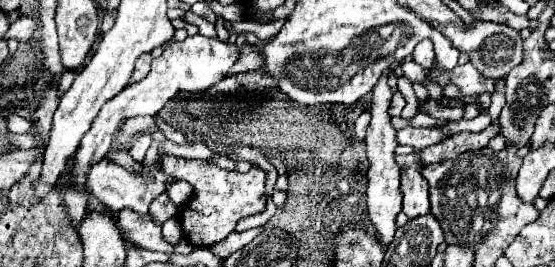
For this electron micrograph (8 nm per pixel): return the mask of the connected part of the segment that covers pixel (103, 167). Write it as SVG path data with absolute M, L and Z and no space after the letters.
M105 159L105 161L97 163L97 165L93 165L91 171L89 171L89 193L95 195L105 207L109 207L113 212L119 212L124 208L131 208L133 211L145 215L149 211L149 205L153 203L153 199L157 195L165 193L167 185L173 181L175 181L175 178L165 175L163 171L153 173L153 177L149 179L144 175L129 172L121 165Z

